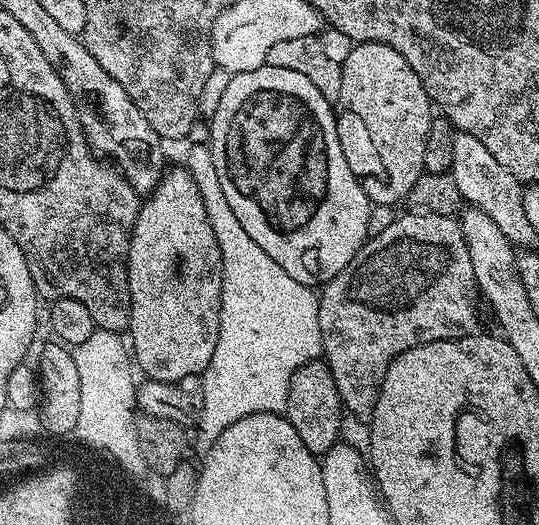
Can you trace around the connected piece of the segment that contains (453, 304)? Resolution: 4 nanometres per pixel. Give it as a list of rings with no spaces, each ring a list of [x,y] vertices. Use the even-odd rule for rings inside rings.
[[[406,211],[406,216],[398,215],[391,222],[391,226],[383,233],[369,238],[364,246],[355,254],[355,258],[335,278],[331,278],[328,284],[320,289],[319,299],[321,301],[321,317],[319,318],[319,330],[321,331],[321,346],[331,374],[335,378],[335,386],[339,390],[343,401],[343,408],[357,420],[368,422],[373,419],[375,402],[379,398],[379,389],[383,378],[389,369],[389,363],[399,354],[407,351],[407,344],[412,348],[427,342],[439,342],[440,340],[458,340],[464,336],[472,336],[478,331],[477,328],[477,308],[473,305],[473,296],[477,292],[475,282],[475,270],[471,266],[471,254],[467,254],[467,242],[463,238],[463,230],[460,223],[454,217],[440,216],[439,214],[427,214],[426,212]]]

